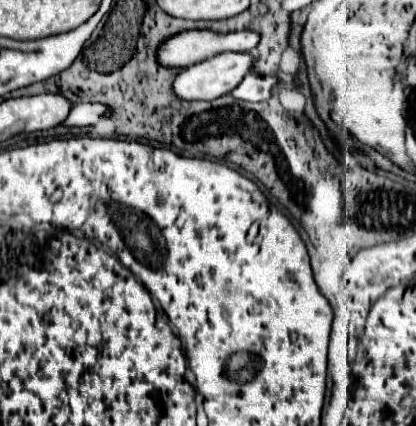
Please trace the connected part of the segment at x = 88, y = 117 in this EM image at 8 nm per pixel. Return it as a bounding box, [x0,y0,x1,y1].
[61,103,107,127]

